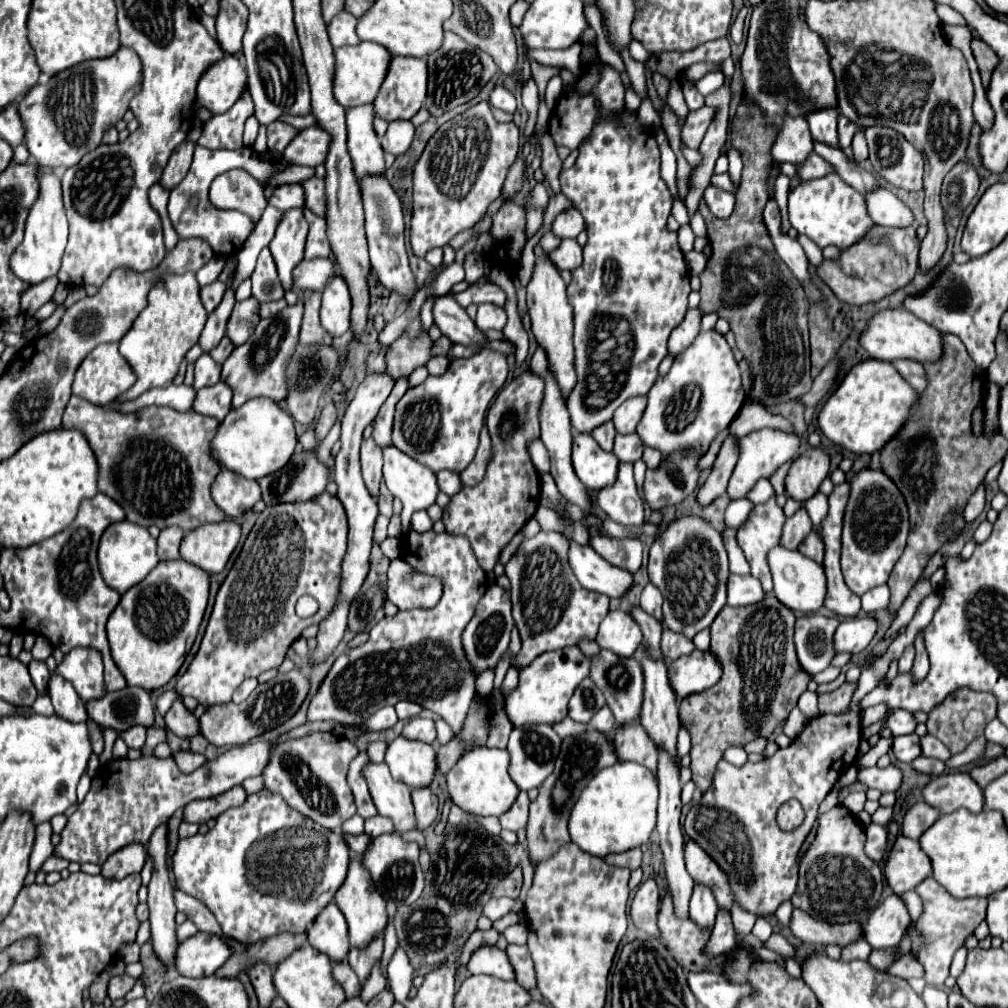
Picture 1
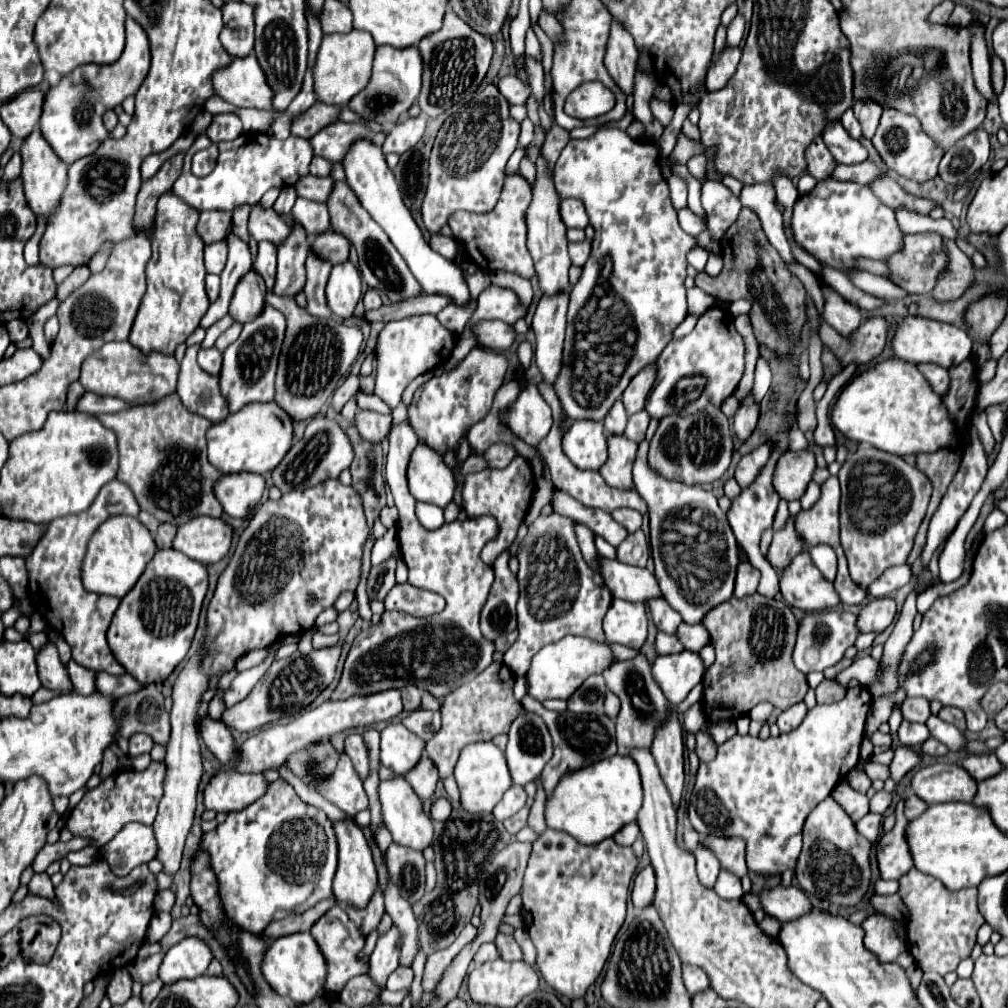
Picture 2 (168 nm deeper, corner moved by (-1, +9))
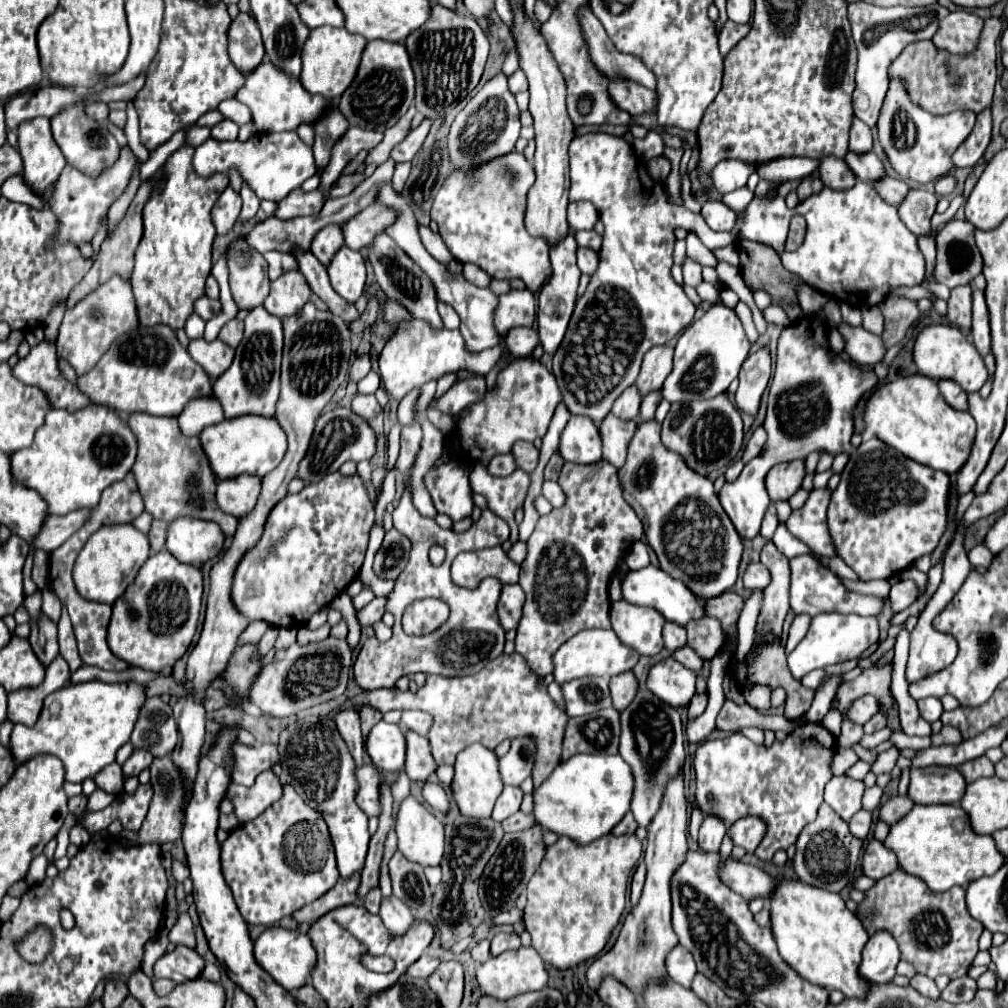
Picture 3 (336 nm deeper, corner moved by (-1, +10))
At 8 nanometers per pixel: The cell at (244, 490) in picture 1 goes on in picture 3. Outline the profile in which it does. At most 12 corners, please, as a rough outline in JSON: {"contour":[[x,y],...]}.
{"contour":[[261,477],[217,483],[221,511],[245,517],[261,493]]}

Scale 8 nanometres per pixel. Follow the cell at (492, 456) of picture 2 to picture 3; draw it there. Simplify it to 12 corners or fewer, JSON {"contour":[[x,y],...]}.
{"contour":[[517,441],[511,447],[517,467],[535,469],[539,451],[533,443]]}

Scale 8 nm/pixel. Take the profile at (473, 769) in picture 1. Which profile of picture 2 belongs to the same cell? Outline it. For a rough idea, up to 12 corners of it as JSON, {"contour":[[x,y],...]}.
{"contour":[[493,742],[465,746],[455,766],[461,806],[489,814],[513,784]]}

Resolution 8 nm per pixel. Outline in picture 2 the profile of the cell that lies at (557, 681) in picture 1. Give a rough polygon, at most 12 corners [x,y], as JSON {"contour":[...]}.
{"contour":[[563,638],[541,648],[529,694],[567,700],[617,658],[609,642]]}

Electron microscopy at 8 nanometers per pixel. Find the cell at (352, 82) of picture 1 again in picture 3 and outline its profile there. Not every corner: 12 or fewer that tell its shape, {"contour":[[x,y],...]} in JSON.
{"contour":[[317,27],[301,85],[335,101],[357,75],[367,41]]}

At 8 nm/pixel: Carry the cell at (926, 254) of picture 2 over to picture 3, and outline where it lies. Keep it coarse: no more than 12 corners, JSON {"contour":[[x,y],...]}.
{"contour":[[969,221],[937,233],[937,283],[955,289],[981,273]]}

